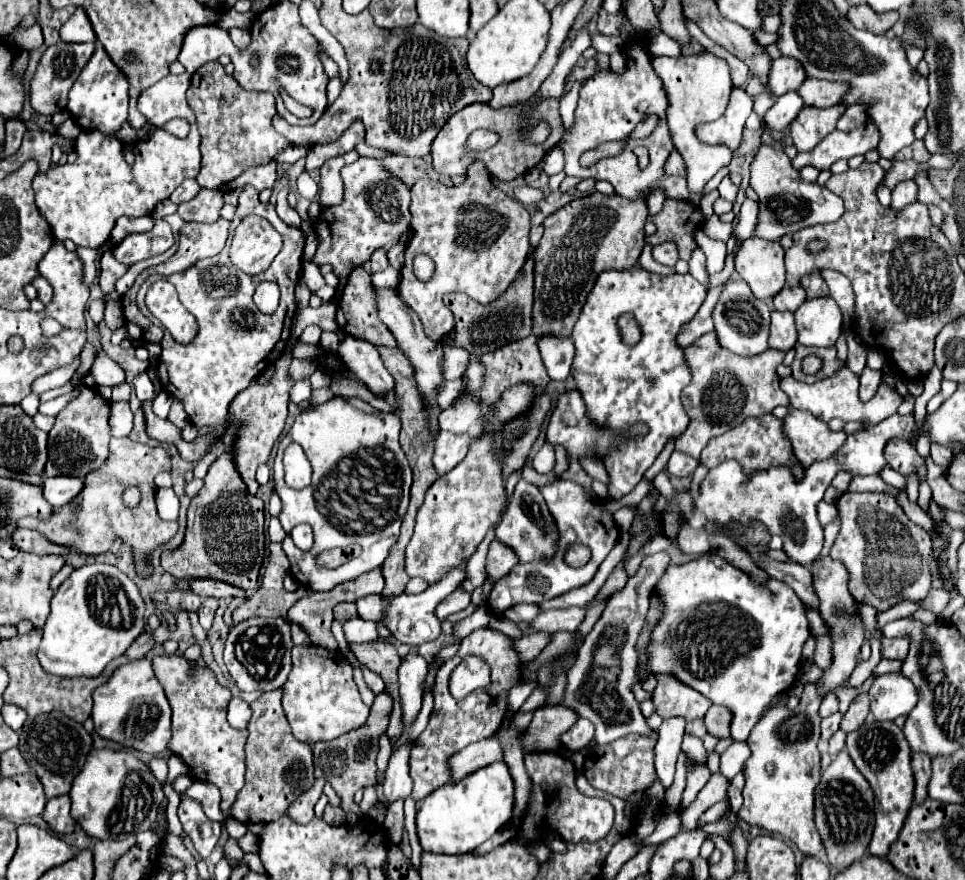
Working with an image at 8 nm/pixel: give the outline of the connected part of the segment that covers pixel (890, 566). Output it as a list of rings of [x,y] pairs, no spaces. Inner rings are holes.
[[[847,492],[837,500],[841,530],[831,546],[831,556],[845,562],[851,580],[849,590],[861,604],[885,612],[903,600],[927,598],[933,576],[929,556],[933,550],[931,536],[911,522],[891,494],[885,492]]]

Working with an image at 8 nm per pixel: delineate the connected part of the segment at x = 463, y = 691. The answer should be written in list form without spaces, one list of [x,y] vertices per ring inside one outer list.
[[[465,658],[453,670],[449,680],[449,690],[457,700],[464,699],[475,689],[484,688],[491,684],[491,670],[487,662],[481,662],[481,658]]]

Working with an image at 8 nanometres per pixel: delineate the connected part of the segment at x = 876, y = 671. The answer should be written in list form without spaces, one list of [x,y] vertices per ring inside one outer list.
[[[881,660],[875,668],[873,668],[873,674],[871,676],[881,676],[885,672],[893,672],[893,670],[901,670],[901,660]]]

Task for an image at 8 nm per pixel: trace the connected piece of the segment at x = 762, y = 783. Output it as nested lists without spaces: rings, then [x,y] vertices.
[[[817,684],[805,686],[797,708],[787,708],[785,700],[787,694],[763,714],[749,736],[751,756],[743,766],[743,806],[737,816],[749,826],[791,840],[805,856],[815,856],[823,848],[813,822],[813,790],[821,778],[817,750],[821,722],[817,708],[821,700],[817,698]]]

